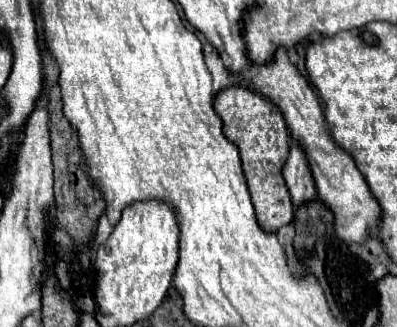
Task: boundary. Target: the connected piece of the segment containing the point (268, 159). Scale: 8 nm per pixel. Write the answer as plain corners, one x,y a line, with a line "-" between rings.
229,86
215,96
215,112
223,120
223,134
231,140
241,154
243,172
247,178
249,194
255,206
255,216
265,232
277,232
293,220
293,208
281,170
289,158
289,130
275,104
243,86

